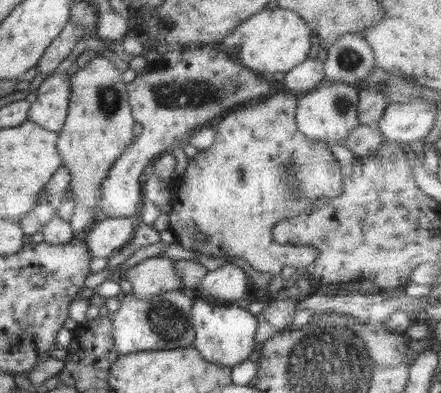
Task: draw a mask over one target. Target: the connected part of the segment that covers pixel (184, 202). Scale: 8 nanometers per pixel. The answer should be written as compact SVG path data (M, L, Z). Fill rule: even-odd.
M284 91L281 92L280 95L276 94L274 97L272 97L272 95L266 97L264 100L254 105L254 107L246 107L246 109L240 109L240 111L236 111L236 113L232 113L232 115L224 117L224 119L222 119L222 123L218 125L220 129L216 129L214 143L212 143L208 149L198 150L196 155L189 158L186 172L182 175L183 182L180 184L180 188L172 197L172 202L170 203L172 210L168 213L170 217L170 224L168 229L174 234L174 239L177 239L176 243L178 243L184 249L199 252L203 255L212 256L214 258L242 258L244 261L249 263L250 266L256 269L256 271L261 271L262 273L267 271L273 277L279 275L282 269L284 269L286 266L296 267L301 272L301 270L303 270L306 266L310 266L312 263L314 263L314 261L316 261L316 259L318 259L318 257L320 257L320 251L318 251L318 249L316 249L314 246L282 246L280 243L276 243L276 241L273 240L272 233L274 224L278 223L280 220L294 217L300 212L310 211L314 206L323 204L330 198L333 198L320 196L318 198L318 202L316 202L316 198L308 199L308 195L306 195L306 197L292 197L294 193L290 191L290 181L288 181L288 183L276 183L278 169L290 175L290 169L292 169L292 167L296 167L296 165L308 165L308 163L306 163L308 159L316 159L316 161L322 161L322 163L326 163L326 165L336 165L336 169L339 169L339 164L336 158L332 155L329 145L324 142L317 142L314 141L314 139L307 138L306 135L304 135L296 126L295 117L298 98L299 97L295 96L290 91ZM197 231L207 235L205 242L199 242L194 239L193 235Z

